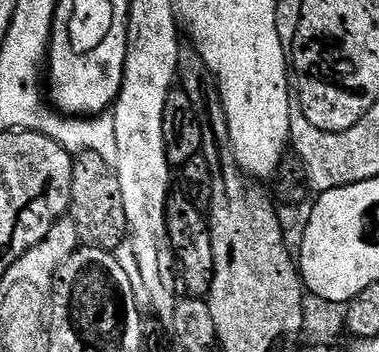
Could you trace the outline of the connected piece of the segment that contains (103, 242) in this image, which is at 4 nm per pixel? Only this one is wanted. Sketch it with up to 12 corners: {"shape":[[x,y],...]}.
{"shape":[[76,154],[71,219],[88,244],[118,250],[128,234],[118,172]]}

